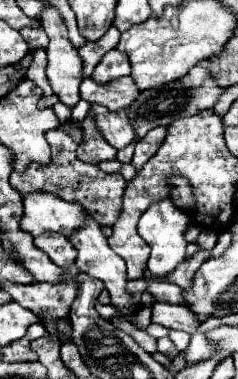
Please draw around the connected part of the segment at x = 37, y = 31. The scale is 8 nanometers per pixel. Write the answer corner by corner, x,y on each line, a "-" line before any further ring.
42,26
24,28
24,30
20,30
20,34
28,42
30,50
34,50
34,48
46,48
48,46
48,38
46,38
46,32
42,30

